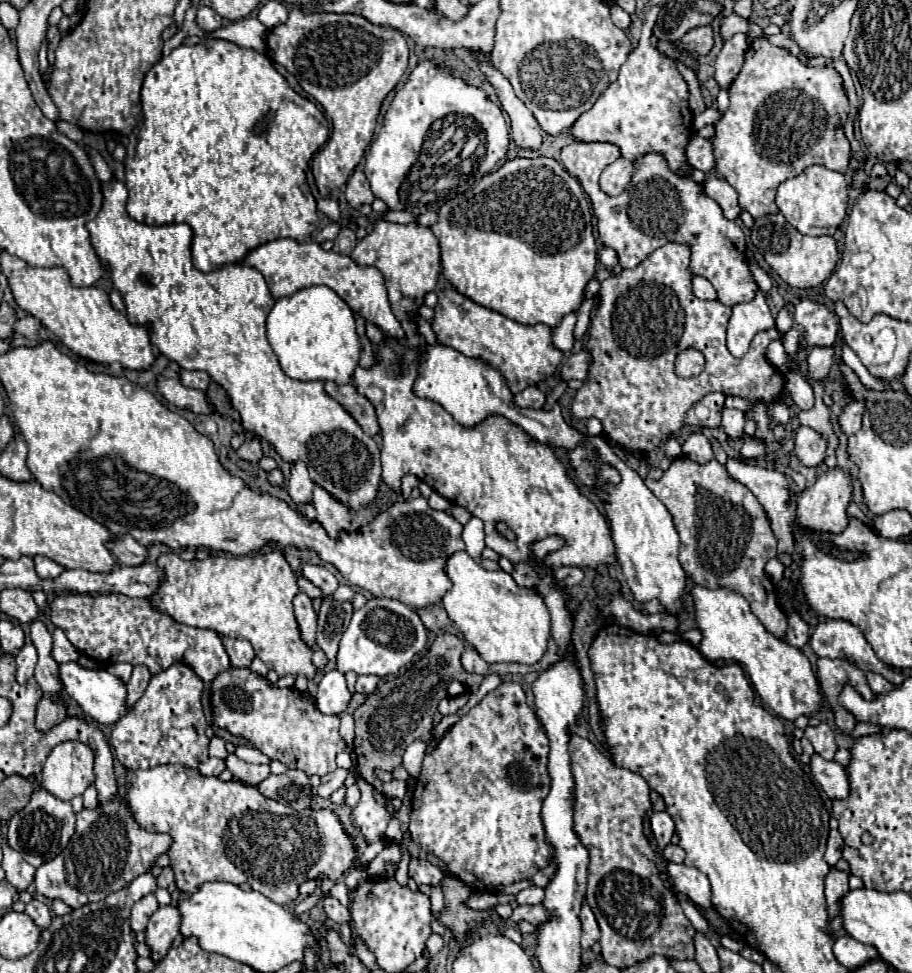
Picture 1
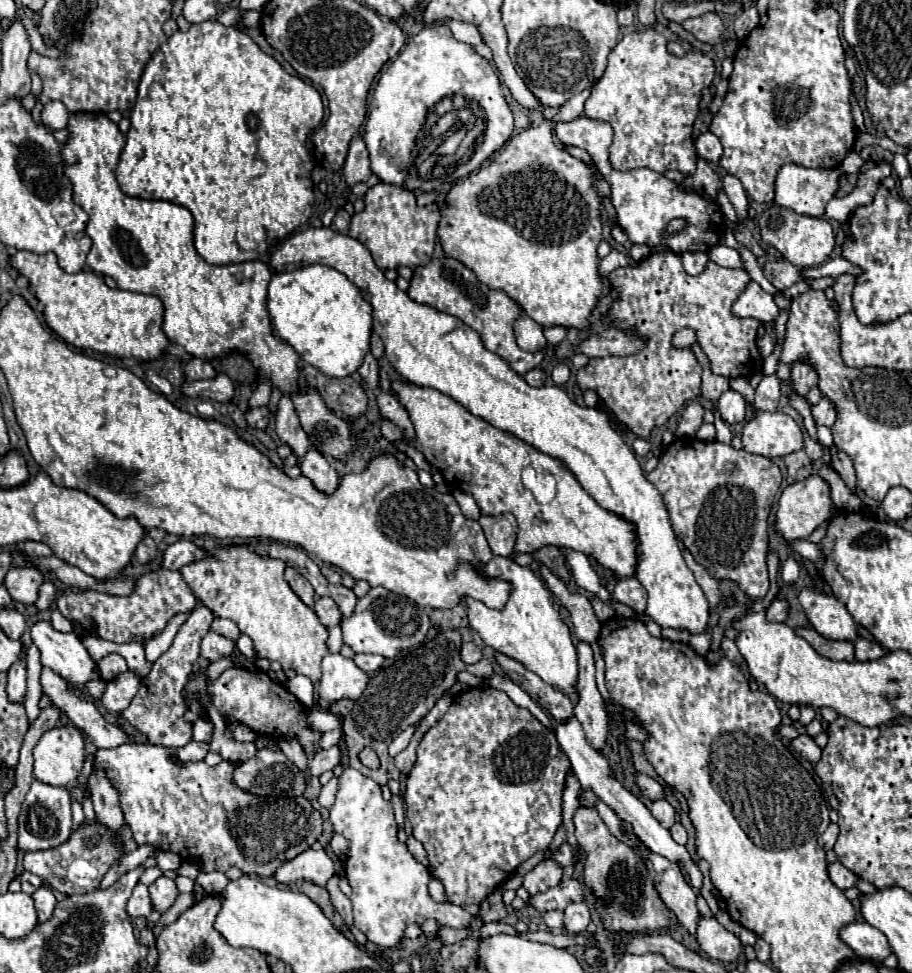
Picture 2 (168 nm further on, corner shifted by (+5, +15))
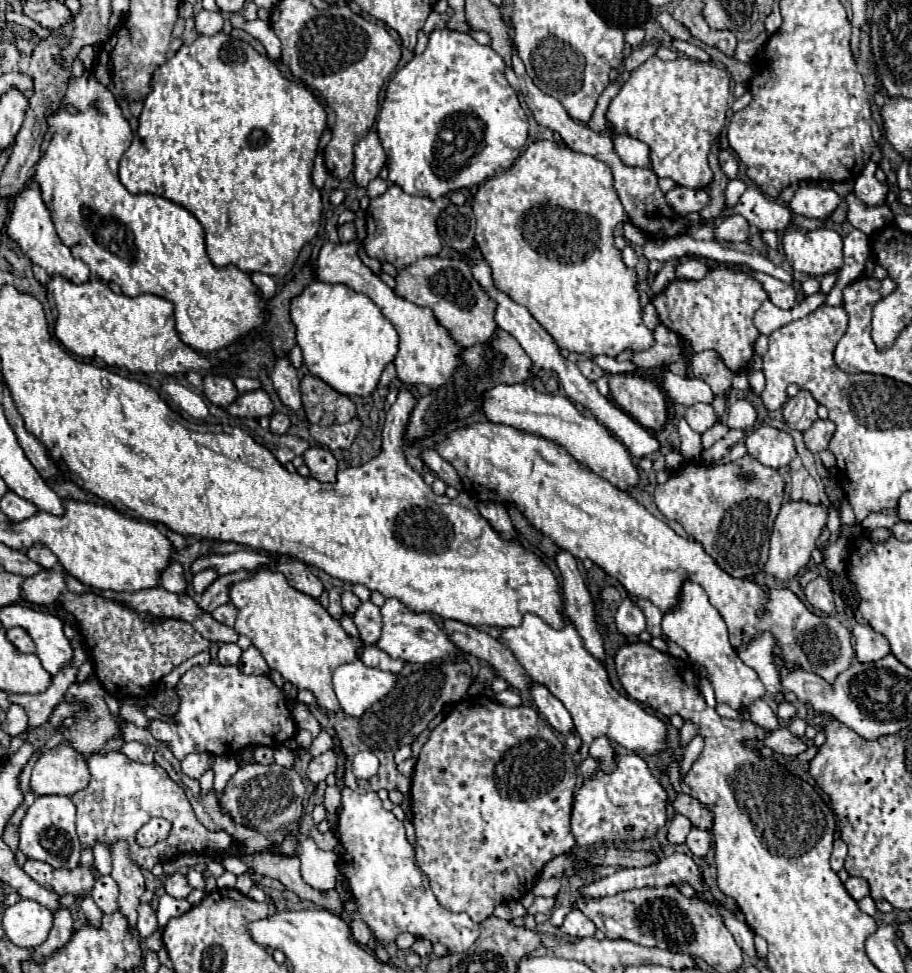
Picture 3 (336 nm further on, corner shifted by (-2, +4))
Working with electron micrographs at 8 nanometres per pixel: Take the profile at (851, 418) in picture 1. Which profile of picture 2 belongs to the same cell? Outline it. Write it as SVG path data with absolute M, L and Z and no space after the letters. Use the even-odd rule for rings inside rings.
M820 399L820 403L812 407L812 417L814 417L816 425L832 427L836 421L836 409L828 399Z

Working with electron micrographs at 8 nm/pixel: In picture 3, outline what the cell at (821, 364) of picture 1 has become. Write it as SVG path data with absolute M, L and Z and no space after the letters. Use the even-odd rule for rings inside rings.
M799 390L799 394L795 398L789 398L783 406L783 418L789 428L803 432L817 420L817 406L819 404L811 392Z

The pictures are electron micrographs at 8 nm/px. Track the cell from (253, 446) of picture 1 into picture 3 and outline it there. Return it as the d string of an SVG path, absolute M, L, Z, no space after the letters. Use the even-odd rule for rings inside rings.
M273 414L271 422L269 422L269 432L273 432L273 434L285 434L289 424L291 424L291 420L289 420L287 414Z

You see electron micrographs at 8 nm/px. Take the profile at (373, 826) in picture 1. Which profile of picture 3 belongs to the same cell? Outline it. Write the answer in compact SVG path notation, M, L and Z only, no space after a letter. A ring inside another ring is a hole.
M347 786L343 788L343 804L341 804L339 822L337 822L337 838L345 846L345 854L341 856L341 870L349 880L349 888L357 904L357 914L369 926L377 944L381 946L391 944L403 932L409 932L419 938L427 938L431 942L441 942L451 950L451 954L465 952L475 944L475 940L479 938L479 924L475 924L463 912L453 914L445 910L437 902L435 894L431 892L423 876L423 870L415 862L415 850L405 838L403 822L399 822L393 812L383 808L377 792L353 792Z

